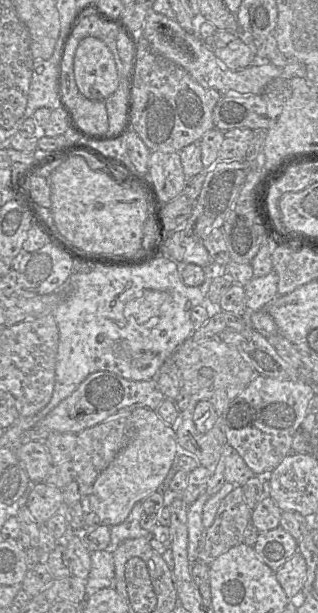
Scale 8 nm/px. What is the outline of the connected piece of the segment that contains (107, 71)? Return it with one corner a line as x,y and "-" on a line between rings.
83,38
74,53
73,72
76,85
86,98
104,102
118,88
120,76
114,56
98,38

